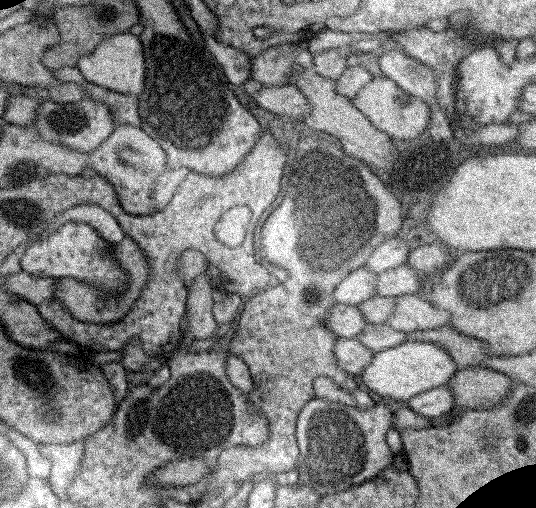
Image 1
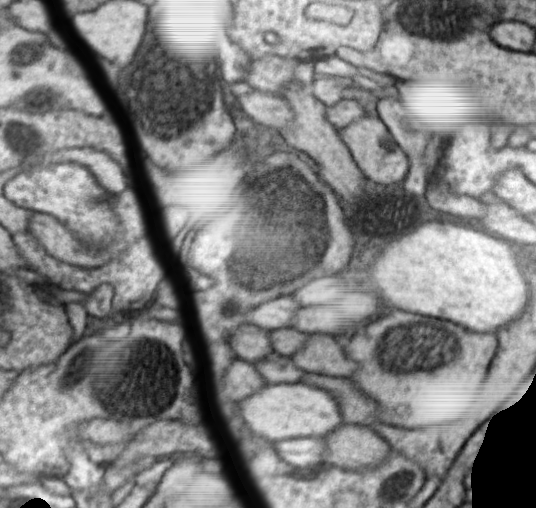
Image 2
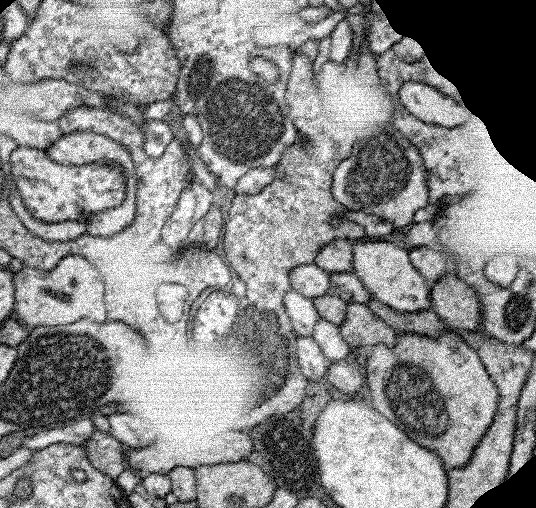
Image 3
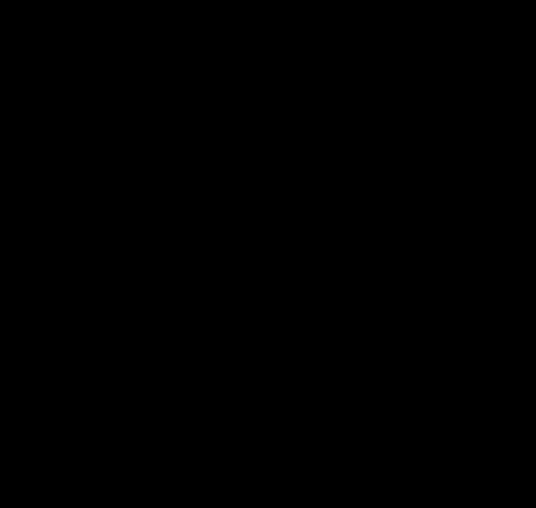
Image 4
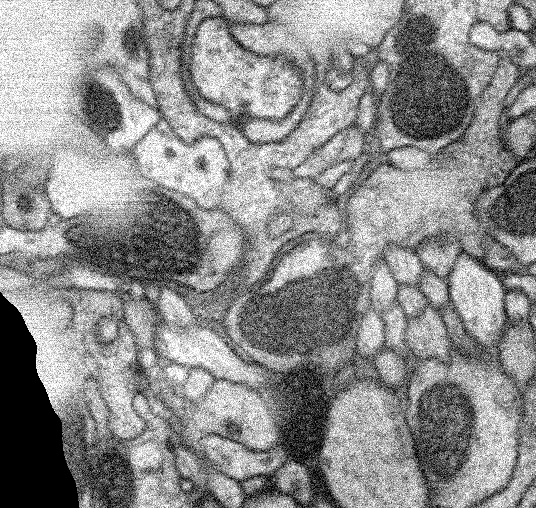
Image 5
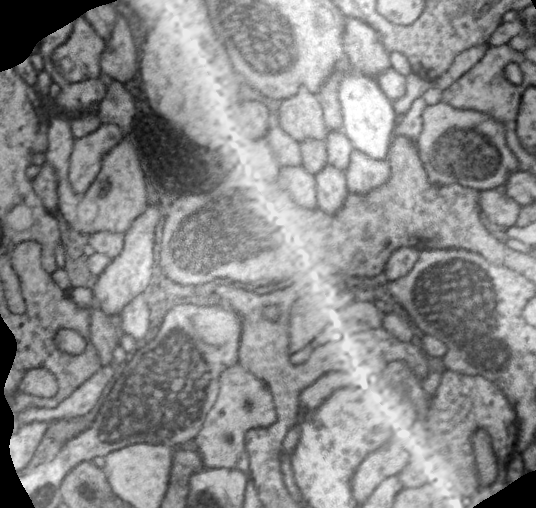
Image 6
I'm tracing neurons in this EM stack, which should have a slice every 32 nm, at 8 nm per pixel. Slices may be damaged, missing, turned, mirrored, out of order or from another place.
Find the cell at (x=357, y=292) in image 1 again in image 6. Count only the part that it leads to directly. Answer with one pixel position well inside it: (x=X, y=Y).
(x=293, y=178)

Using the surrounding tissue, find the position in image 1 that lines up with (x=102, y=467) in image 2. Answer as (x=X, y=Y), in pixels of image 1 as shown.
(x=193, y=505)

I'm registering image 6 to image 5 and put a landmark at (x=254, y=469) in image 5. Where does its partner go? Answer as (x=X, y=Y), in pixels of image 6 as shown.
(x=95, y=139)

